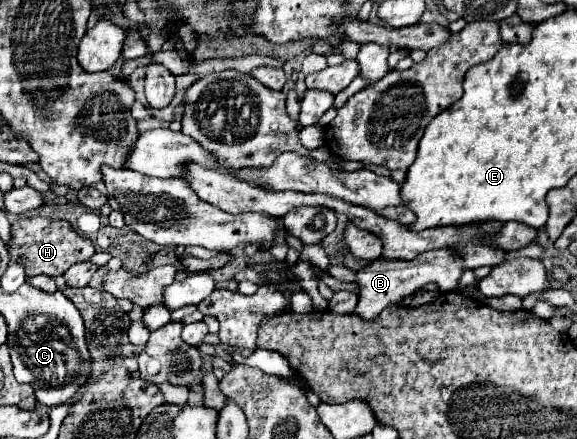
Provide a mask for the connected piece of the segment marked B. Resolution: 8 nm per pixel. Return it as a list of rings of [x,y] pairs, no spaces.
[[[433,249],[411,261],[377,259],[355,273],[355,283],[359,285],[359,303],[355,313],[361,315],[363,319],[375,319],[387,305],[399,303],[403,297],[413,295],[417,289],[431,281],[437,283],[441,291],[453,291],[457,287],[459,277],[465,271],[463,261],[465,261],[463,255],[459,255],[453,249]]]

